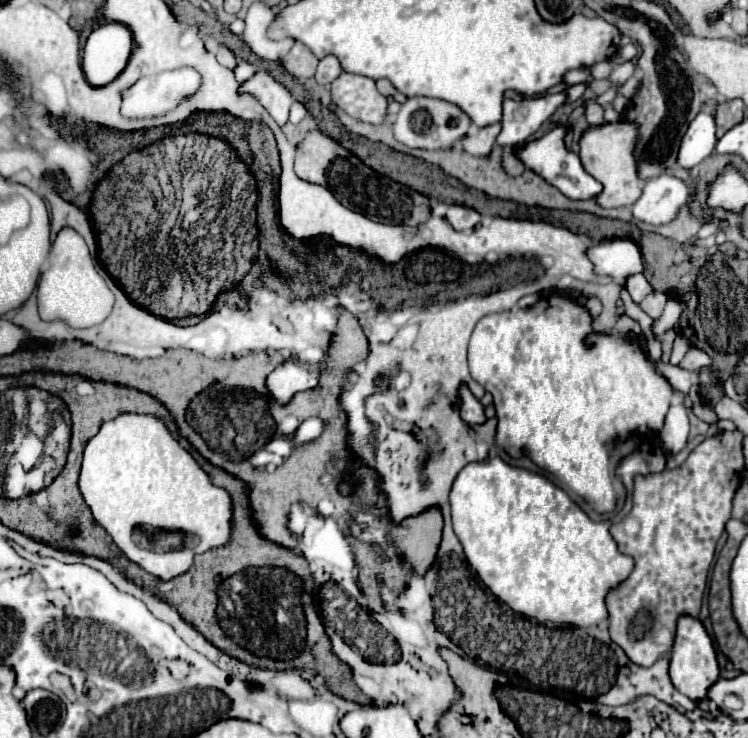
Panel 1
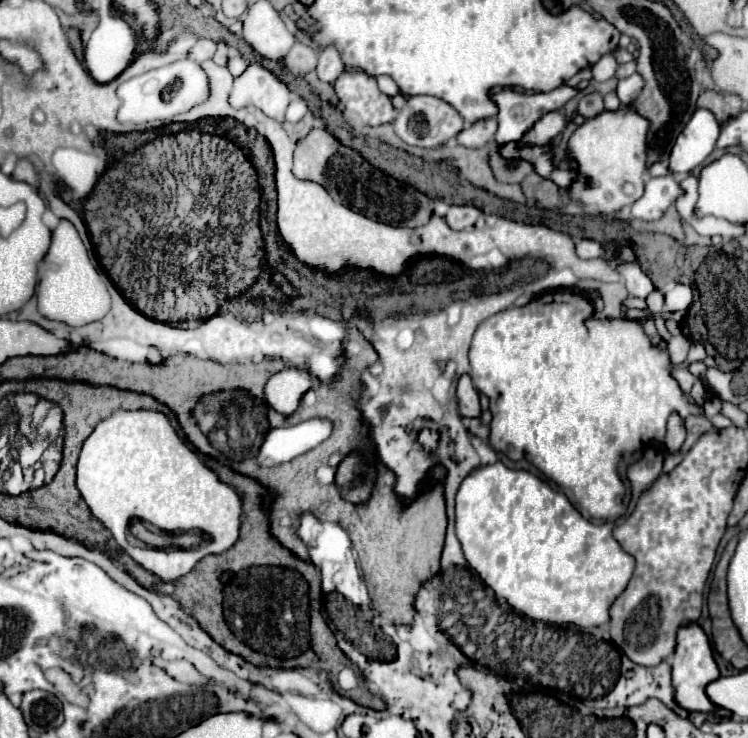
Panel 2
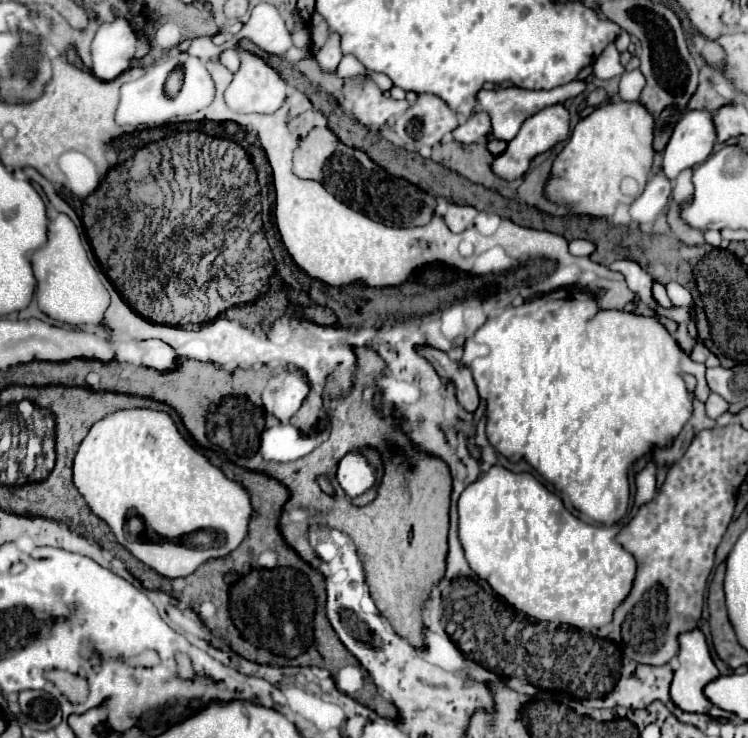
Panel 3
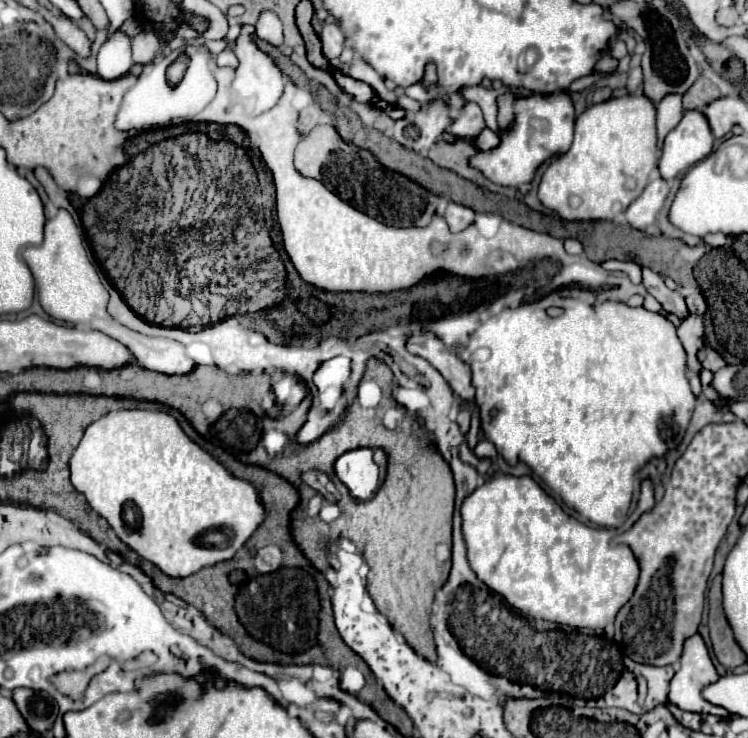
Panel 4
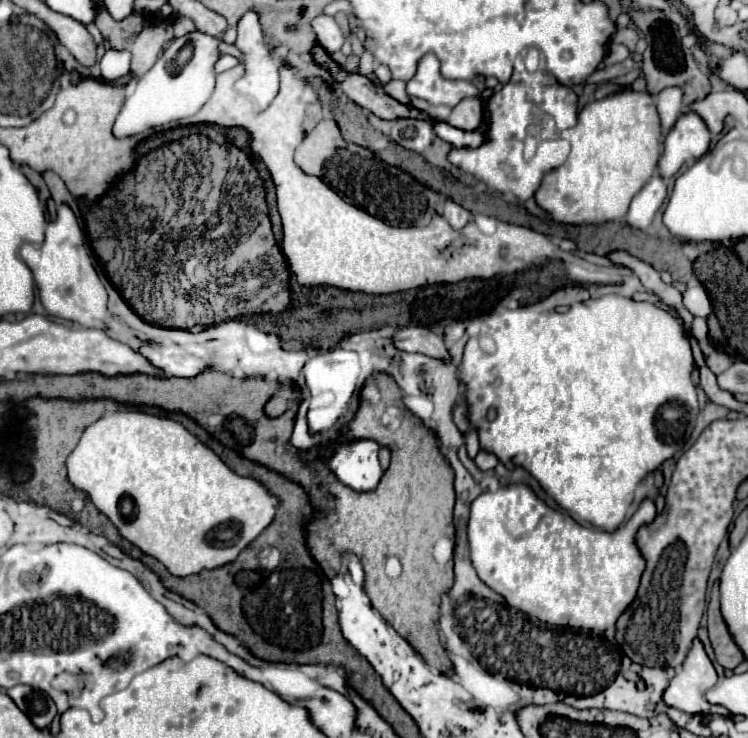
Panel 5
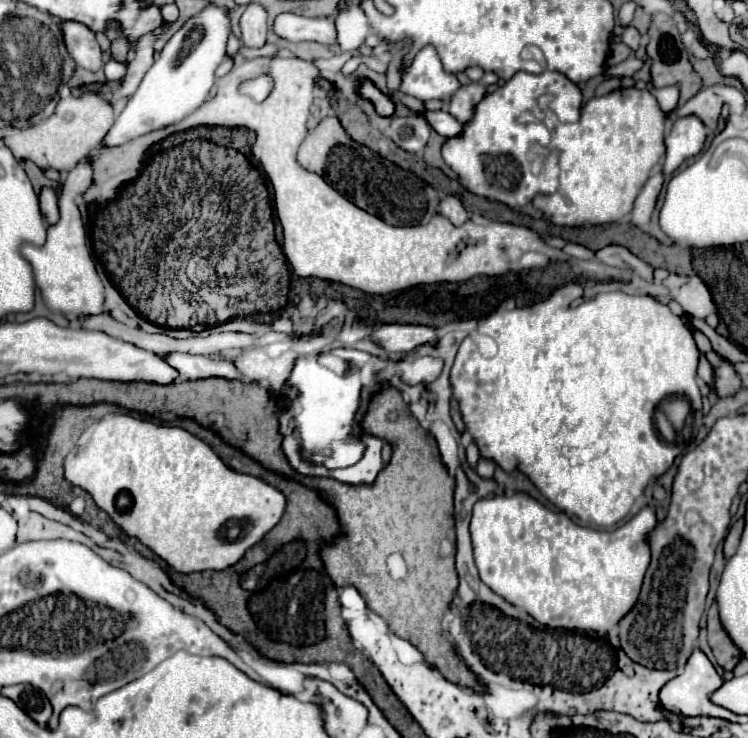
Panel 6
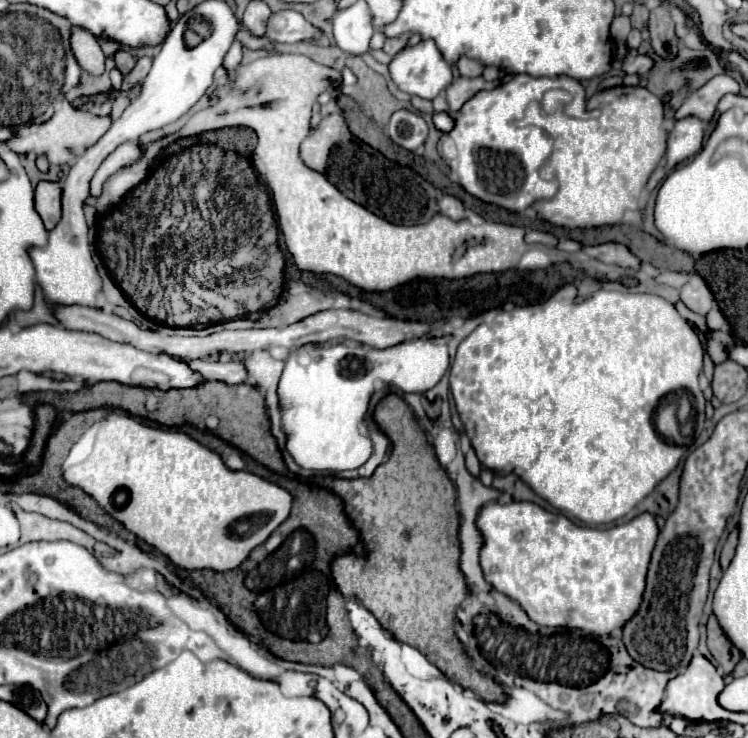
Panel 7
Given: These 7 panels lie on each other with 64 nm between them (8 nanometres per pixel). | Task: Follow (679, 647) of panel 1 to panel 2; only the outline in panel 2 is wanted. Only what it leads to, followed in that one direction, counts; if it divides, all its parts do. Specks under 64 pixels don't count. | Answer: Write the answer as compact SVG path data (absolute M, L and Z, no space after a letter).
M688 624L688 626L680 628L678 644L676 644L676 652L674 652L674 664L672 664L672 686L674 686L676 702L688 712L710 712L710 714L718 714L722 718L730 718L732 714L714 706L704 692L704 688L718 676L720 676L720 672L714 662L712 648L710 648L710 642L708 642L708 636L704 634L704 630L698 624Z

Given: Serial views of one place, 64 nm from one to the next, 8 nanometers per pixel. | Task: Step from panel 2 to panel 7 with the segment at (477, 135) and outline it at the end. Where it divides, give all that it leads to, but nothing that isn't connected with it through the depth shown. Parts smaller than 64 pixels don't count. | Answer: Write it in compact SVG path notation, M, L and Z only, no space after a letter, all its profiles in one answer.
M460 76L456 78L444 92L446 92L446 100L450 104L452 110L458 110L468 98L472 98L476 92L480 90L492 90L500 84L500 80L484 80L482 76L476 76L476 78L466 78L466 76Z

